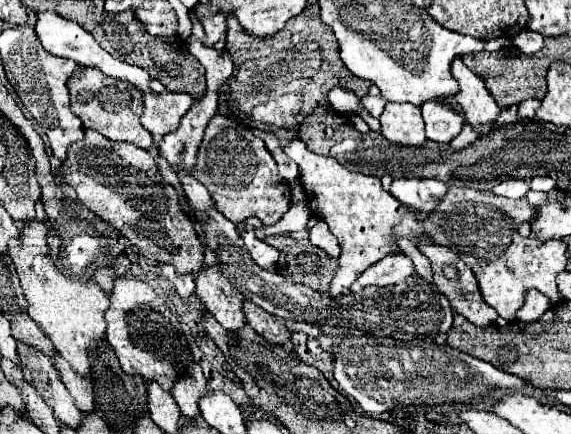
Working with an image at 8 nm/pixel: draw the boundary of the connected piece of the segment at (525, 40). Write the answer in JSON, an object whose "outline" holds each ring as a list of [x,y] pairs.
{"outline":[[[523,28],[519,34],[515,34],[513,44],[515,44],[515,48],[519,48],[523,54],[535,54],[537,50],[543,48],[543,36],[541,36],[541,34],[535,34],[535,32],[527,30],[527,28]]]}

